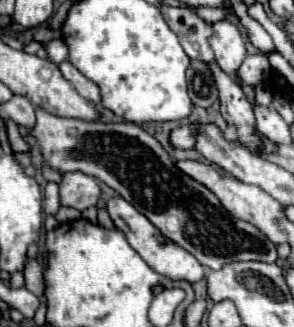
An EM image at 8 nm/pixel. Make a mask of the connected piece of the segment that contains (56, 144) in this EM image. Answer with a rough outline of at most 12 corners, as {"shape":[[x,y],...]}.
{"shape":[[59,118],[29,134],[219,270],[277,260],[257,226],[139,126]]}

